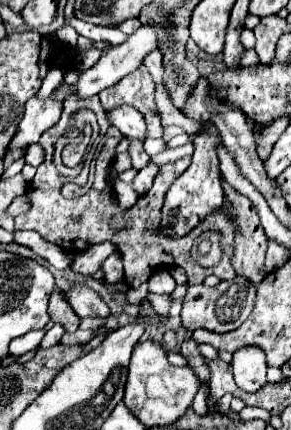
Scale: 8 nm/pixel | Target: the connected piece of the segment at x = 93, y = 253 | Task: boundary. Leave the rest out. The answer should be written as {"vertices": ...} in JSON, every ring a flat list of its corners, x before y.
{"vertices":[[101,246,87,248,85,252,79,252,75,256,73,270,79,272,79,274,85,274,85,276,93,276,101,268,103,260,113,252,115,252,115,248,101,248]]}

